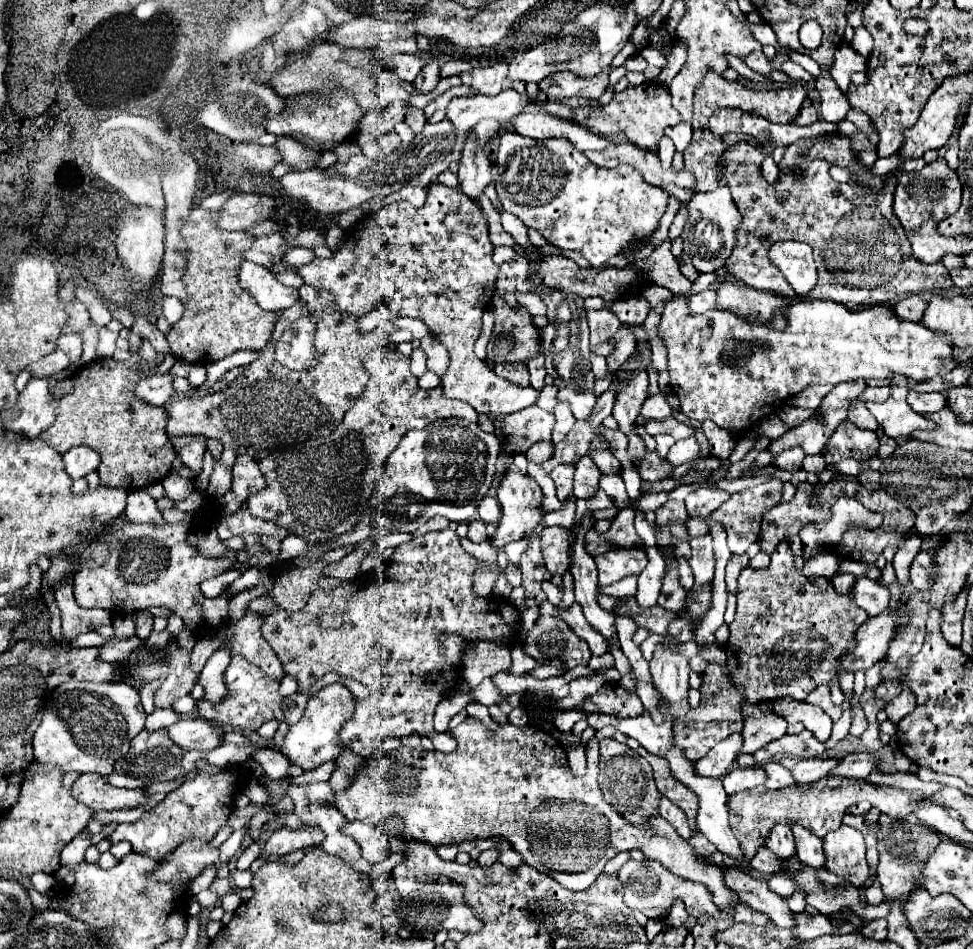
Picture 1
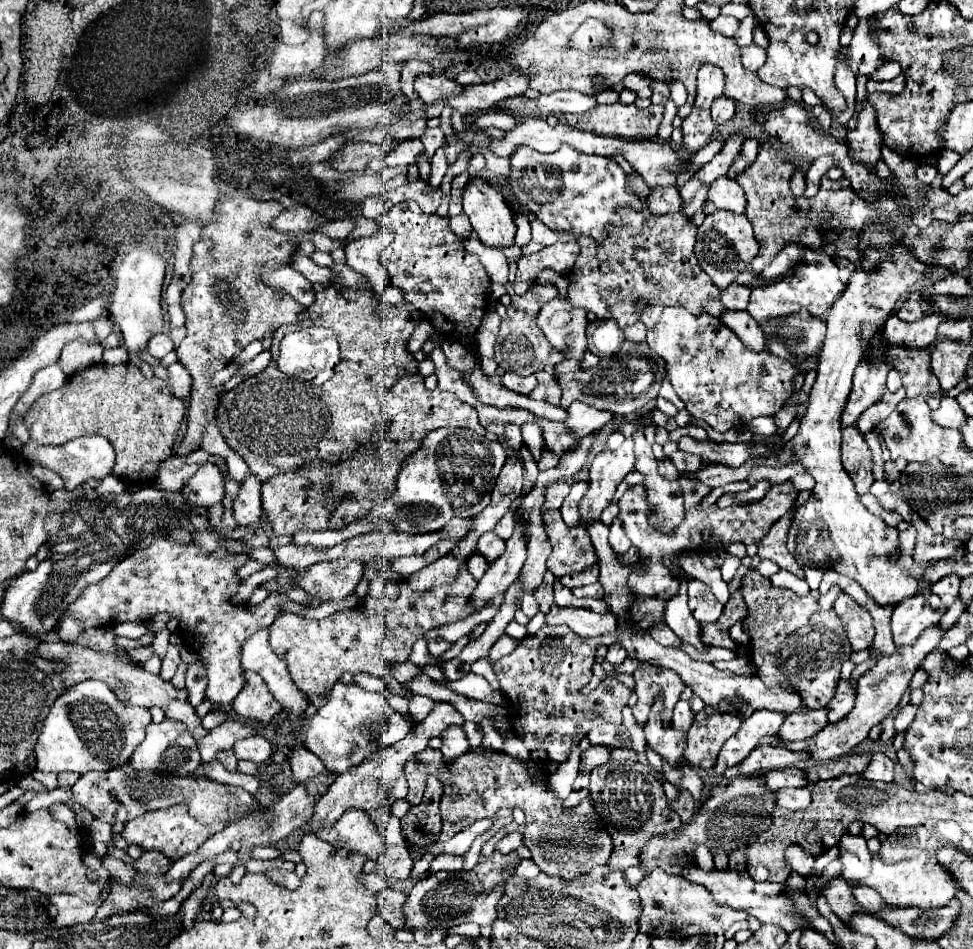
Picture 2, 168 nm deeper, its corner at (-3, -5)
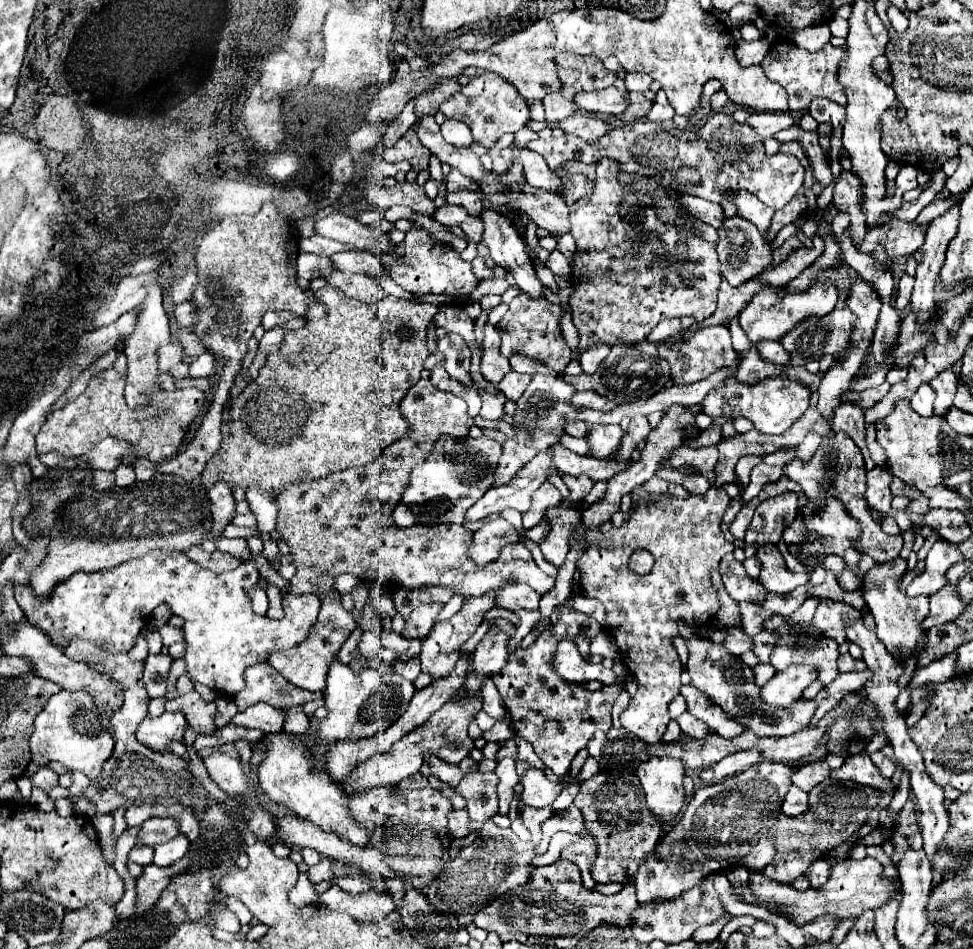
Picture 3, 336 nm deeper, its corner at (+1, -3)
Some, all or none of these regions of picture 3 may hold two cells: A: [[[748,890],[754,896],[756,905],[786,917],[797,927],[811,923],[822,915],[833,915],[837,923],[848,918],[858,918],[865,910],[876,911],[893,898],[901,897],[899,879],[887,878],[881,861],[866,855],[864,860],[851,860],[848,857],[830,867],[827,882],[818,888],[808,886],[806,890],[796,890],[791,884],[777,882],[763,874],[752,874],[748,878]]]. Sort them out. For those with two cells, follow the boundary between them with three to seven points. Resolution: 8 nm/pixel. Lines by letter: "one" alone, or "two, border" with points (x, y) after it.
A: one

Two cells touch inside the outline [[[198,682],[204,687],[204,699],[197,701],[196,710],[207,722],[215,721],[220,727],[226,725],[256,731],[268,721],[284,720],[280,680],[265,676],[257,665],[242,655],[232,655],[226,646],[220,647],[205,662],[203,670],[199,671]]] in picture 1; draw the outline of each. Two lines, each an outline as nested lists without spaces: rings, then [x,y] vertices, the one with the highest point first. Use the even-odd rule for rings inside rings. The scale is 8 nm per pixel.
[[[222,646],[205,662],[203,670],[199,671],[198,682],[204,687],[206,701],[216,703],[227,695],[224,674],[229,666],[231,656],[230,649]]]
[[[232,655],[229,666],[224,674],[227,695],[219,702],[213,703],[201,699],[197,701],[196,710],[202,719],[215,721],[220,727],[232,726],[238,729],[256,731],[268,721],[284,720],[282,703],[284,696],[279,692],[280,680],[272,680],[265,676],[257,665],[250,663],[242,655]]]

